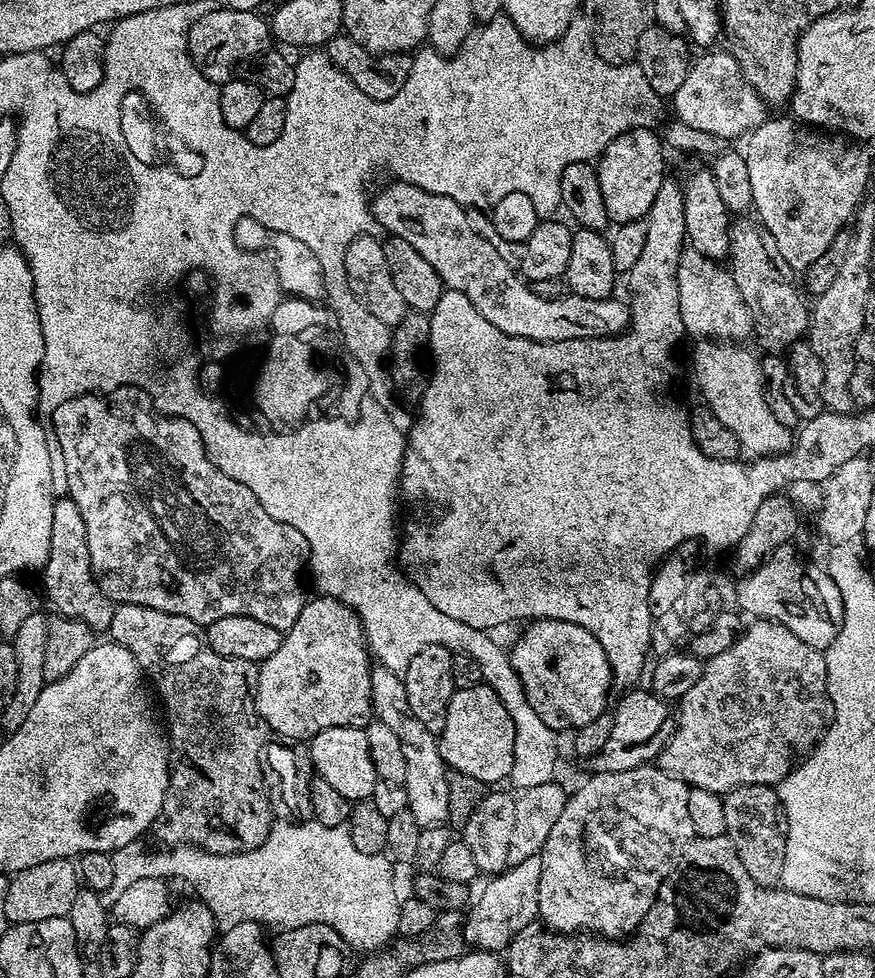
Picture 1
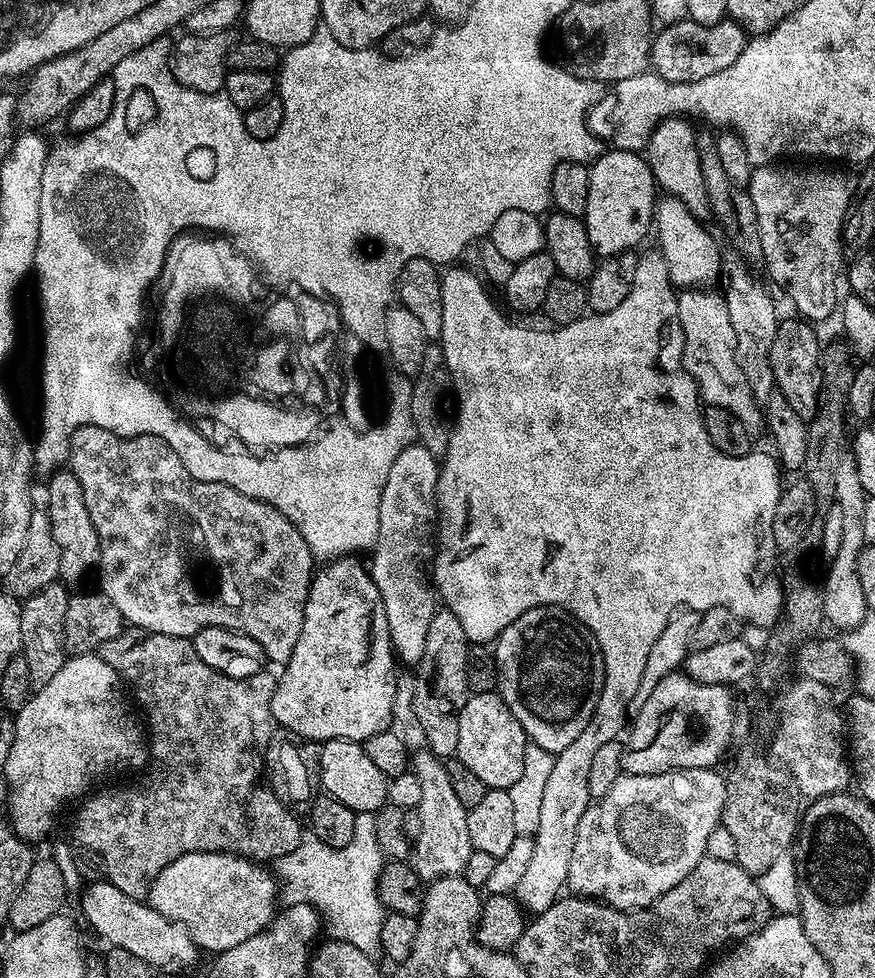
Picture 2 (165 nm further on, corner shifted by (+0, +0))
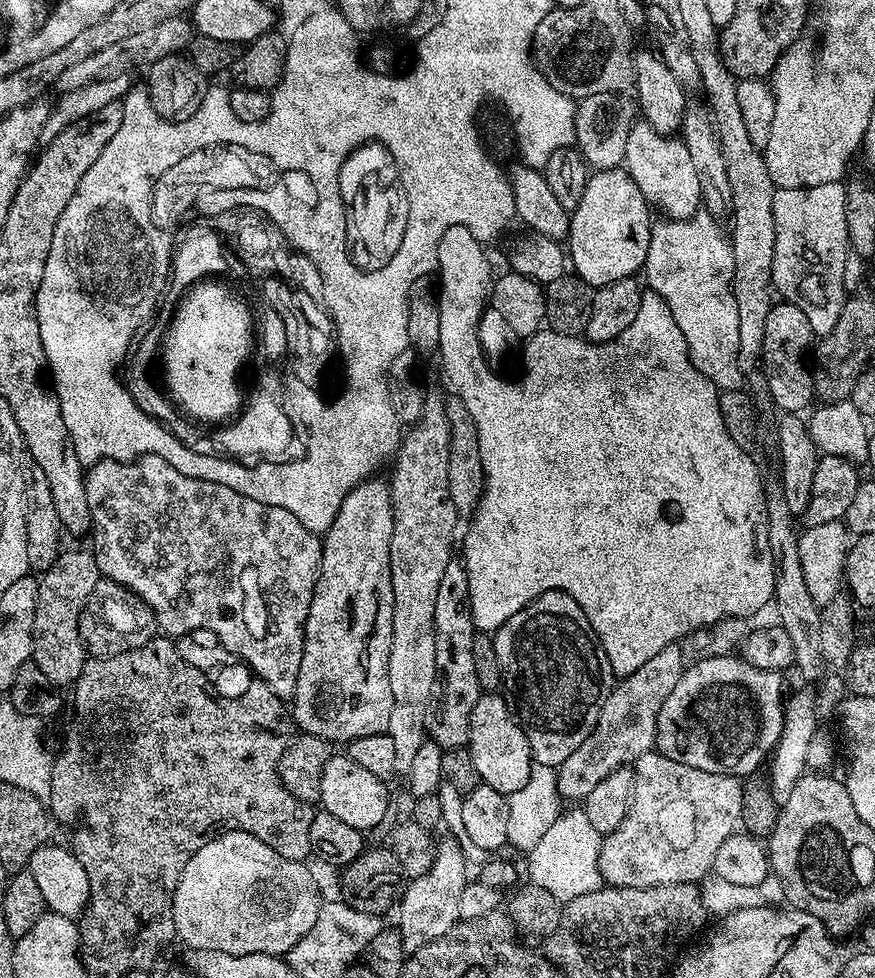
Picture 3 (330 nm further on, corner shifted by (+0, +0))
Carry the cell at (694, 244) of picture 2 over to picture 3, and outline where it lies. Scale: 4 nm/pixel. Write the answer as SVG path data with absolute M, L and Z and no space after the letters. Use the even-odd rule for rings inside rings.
M643 122L633 123L626 138L623 167L628 179L634 181L638 190L642 190L645 205L661 208L667 219L689 220L701 207L697 175L690 163L690 150L686 150L683 139L664 136L654 130L654 126Z

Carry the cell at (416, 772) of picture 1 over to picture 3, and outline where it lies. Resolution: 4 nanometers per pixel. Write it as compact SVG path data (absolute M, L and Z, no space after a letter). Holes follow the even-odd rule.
M453 838L445 839L441 839L436 845L436 857L430 870L426 870L426 874L416 880L408 880L404 894L400 897L398 931L405 953L416 952L422 946L434 942L434 938L442 938L442 934L446 934L460 920L458 902L462 890L470 882L470 864L465 860L458 841Z

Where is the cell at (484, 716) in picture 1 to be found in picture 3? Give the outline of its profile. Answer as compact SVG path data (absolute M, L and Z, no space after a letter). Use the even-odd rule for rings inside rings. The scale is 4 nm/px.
M482 694L478 702L474 702L474 710L470 710L470 734L466 747L472 755L474 770L478 770L483 783L505 794L526 786L534 763L530 742L503 695Z

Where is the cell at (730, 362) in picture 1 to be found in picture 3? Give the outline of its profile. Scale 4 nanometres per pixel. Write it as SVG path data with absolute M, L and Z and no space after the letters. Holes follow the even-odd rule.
M697 211L689 220L660 218L653 223L650 246L644 253L643 279L647 287L670 306L670 314L684 335L686 354L693 369L711 387L725 392L745 383L738 370L738 307L734 300L732 275L734 254L731 239L720 229L721 221Z

